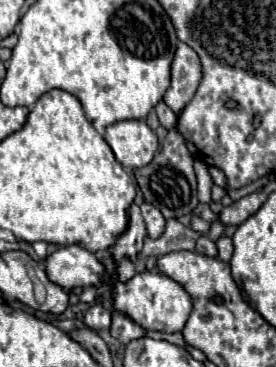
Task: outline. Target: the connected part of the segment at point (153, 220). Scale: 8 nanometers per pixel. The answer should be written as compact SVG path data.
M142 204L142 216L144 216L144 222L146 222L146 230L148 230L148 236L150 238L156 238L156 236L162 236L164 232L164 226L166 226L166 220L162 216L162 212L158 208L154 208L152 204Z

